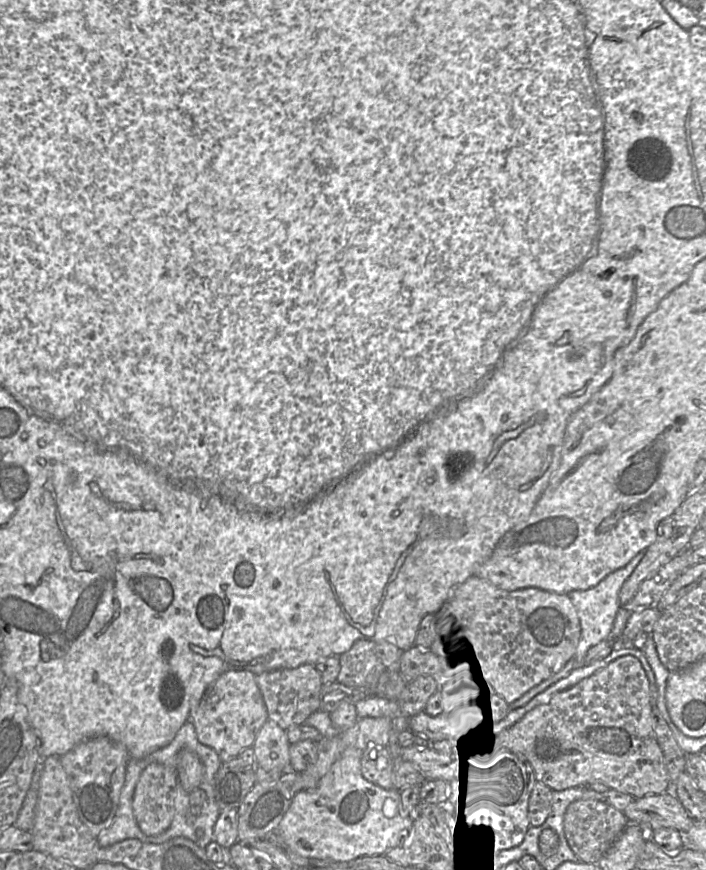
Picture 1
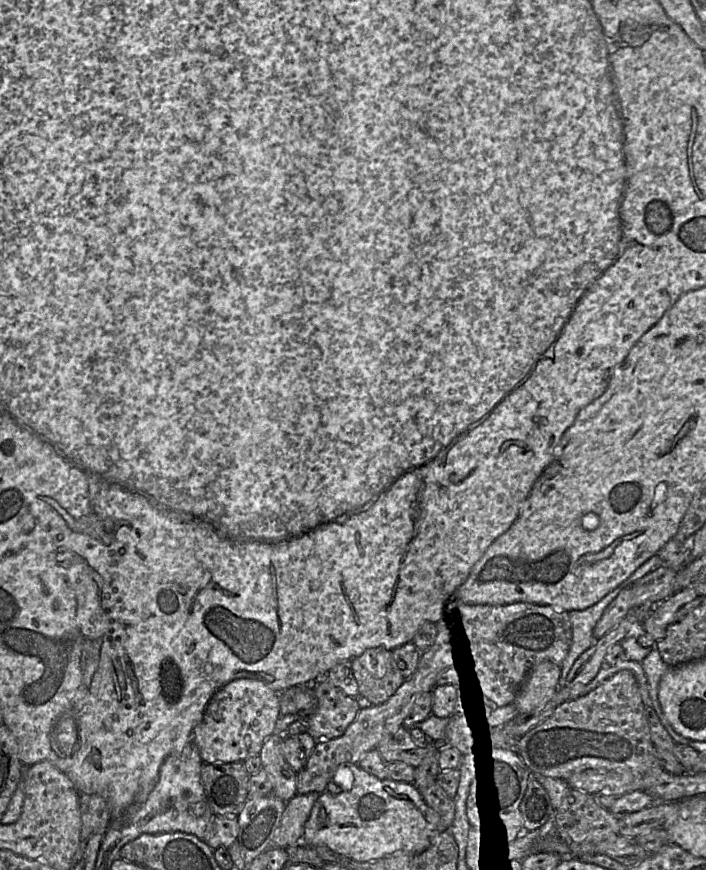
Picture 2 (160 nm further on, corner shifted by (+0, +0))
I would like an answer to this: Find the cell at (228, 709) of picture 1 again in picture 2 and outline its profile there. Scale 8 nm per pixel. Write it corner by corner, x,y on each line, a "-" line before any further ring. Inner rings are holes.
239,678
226,683
208,703
201,722
194,728
192,741
197,746
203,763
225,764
243,762
248,757
259,755
264,742
273,733
280,717
279,694
260,680

